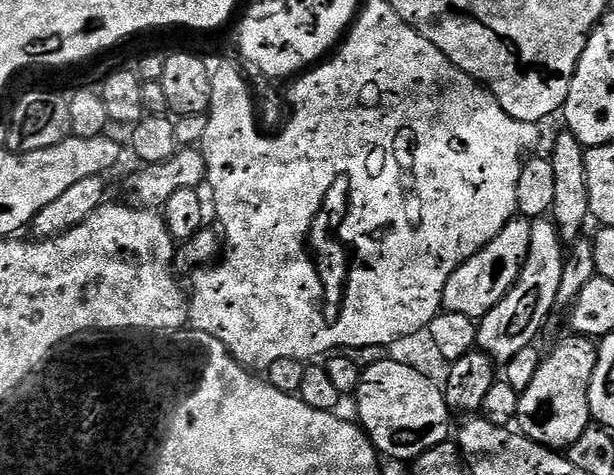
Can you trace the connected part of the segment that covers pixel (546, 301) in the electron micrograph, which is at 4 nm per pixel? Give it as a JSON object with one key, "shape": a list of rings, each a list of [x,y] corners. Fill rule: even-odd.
{"shape":[[[551,218],[531,220],[530,249],[526,253],[526,261],[522,265],[522,273],[518,281],[479,320],[476,332],[476,342],[479,350],[485,351],[493,361],[503,365],[510,361],[522,349],[533,346],[537,342],[540,330],[548,319],[548,314],[553,314],[556,298],[558,297],[558,284],[562,282],[562,265],[566,254],[566,244],[560,240],[560,231],[556,228]]]}

